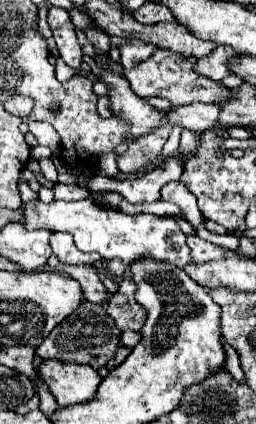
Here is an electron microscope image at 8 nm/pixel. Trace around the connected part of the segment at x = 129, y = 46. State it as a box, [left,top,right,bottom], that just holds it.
[120,41,156,69]

